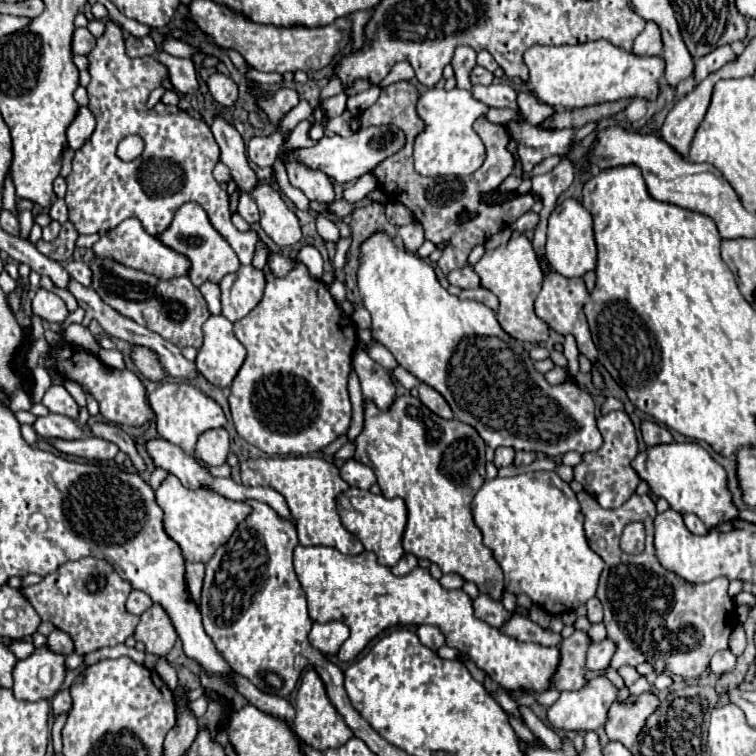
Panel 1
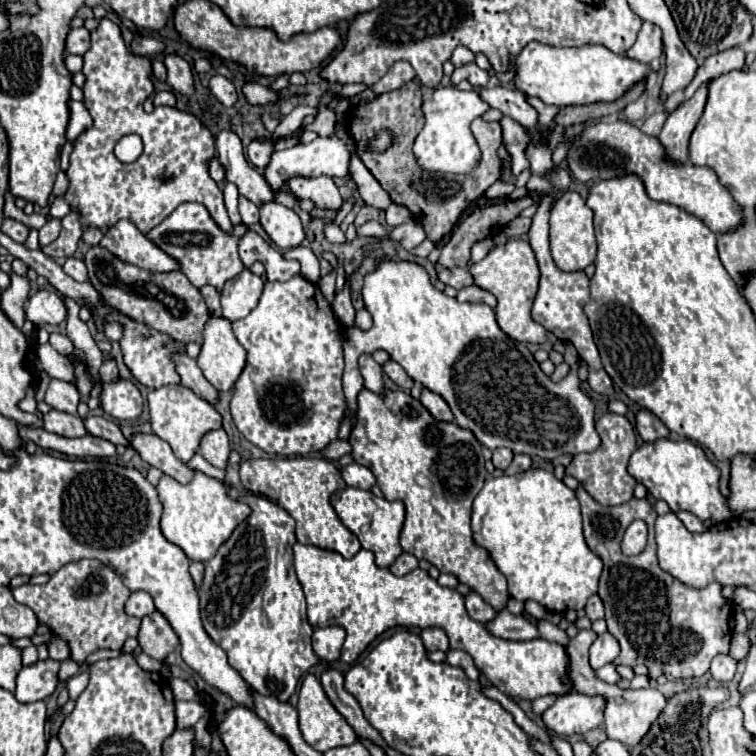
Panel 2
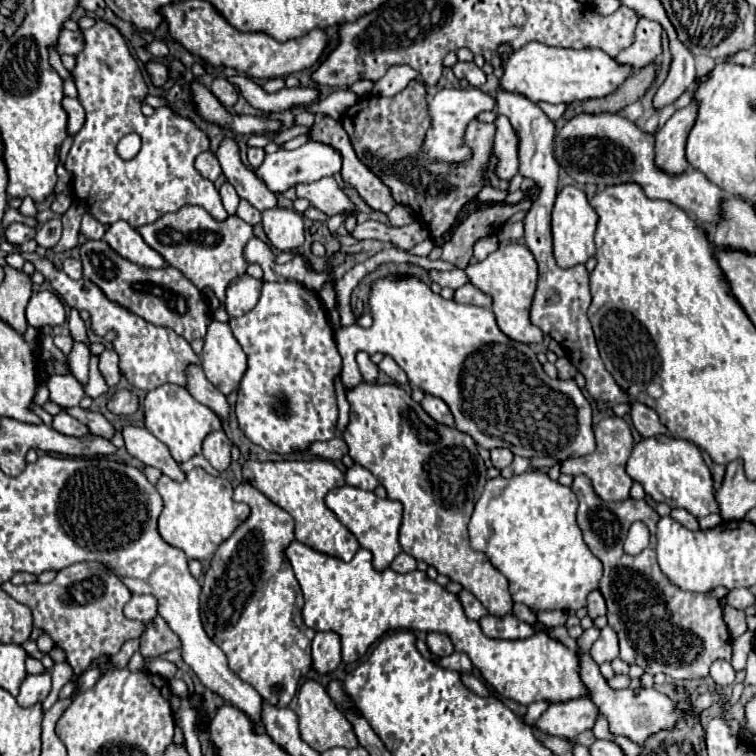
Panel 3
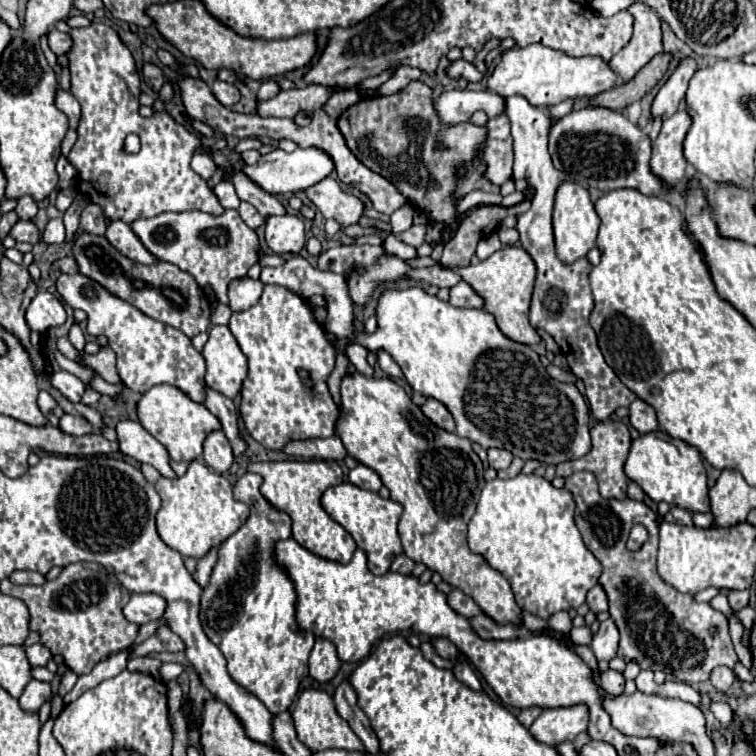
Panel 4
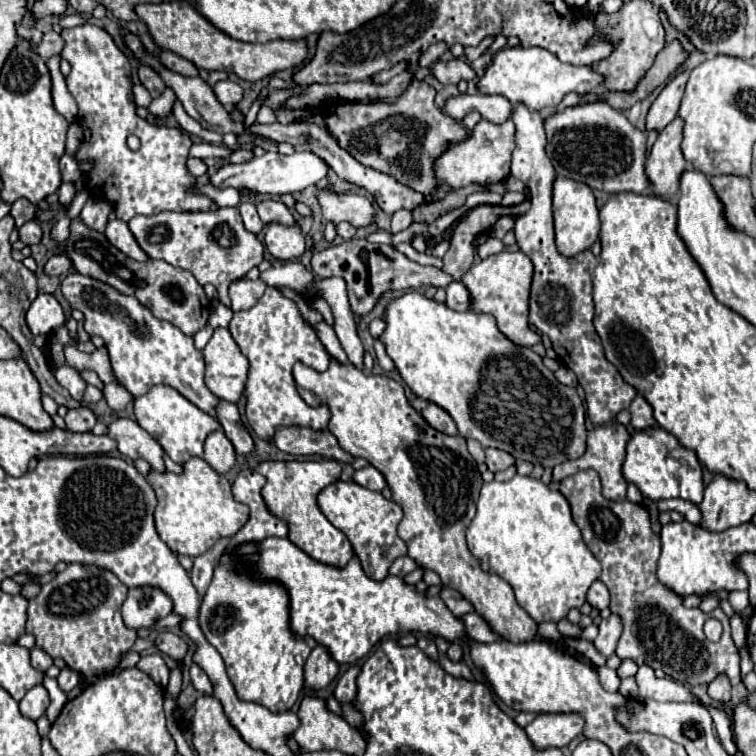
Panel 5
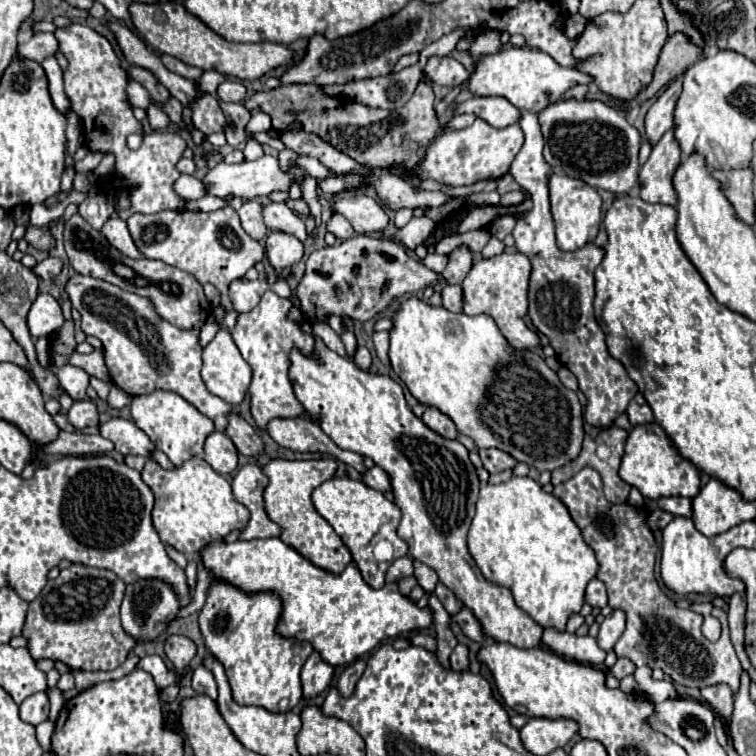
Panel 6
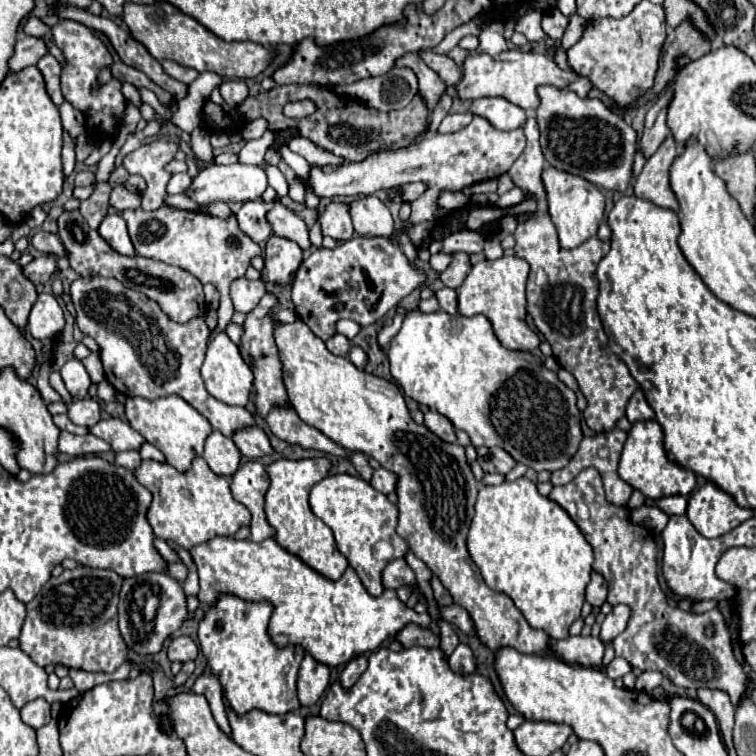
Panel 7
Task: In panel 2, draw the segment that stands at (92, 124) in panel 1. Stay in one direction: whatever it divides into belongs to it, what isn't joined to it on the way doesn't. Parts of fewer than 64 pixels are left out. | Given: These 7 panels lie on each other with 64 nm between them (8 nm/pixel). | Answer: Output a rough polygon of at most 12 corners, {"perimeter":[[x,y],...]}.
{"perimeter":[[70,104],[68,142],[92,126],[92,116],[84,104]]}

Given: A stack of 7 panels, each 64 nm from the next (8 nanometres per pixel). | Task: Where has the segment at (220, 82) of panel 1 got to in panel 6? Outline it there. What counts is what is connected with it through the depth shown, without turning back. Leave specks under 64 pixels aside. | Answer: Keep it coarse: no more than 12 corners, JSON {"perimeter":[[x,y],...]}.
{"perimeter":[[224,80],[216,94],[222,102],[244,102],[246,88]]}

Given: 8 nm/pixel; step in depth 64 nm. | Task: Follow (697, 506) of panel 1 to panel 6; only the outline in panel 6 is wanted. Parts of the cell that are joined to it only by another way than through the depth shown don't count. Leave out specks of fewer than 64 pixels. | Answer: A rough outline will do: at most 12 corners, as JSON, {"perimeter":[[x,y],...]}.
{"perimeter":[[656,424],[636,426],[620,476],[642,496],[696,498],[700,474]]}

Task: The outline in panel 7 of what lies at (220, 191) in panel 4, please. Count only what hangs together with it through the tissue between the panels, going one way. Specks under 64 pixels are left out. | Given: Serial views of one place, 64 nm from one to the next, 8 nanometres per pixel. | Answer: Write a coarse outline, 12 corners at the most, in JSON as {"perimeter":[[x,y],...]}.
{"perimeter":[[174,174],[168,182],[170,194],[182,194],[192,184],[188,174]]}

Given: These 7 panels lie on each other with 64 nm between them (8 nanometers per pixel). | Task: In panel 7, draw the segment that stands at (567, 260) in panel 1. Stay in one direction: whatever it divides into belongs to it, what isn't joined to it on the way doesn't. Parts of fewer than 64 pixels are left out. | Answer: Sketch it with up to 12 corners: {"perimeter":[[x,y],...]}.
{"perimeter":[[544,170],[562,248],[596,236],[604,196],[580,176]]}

